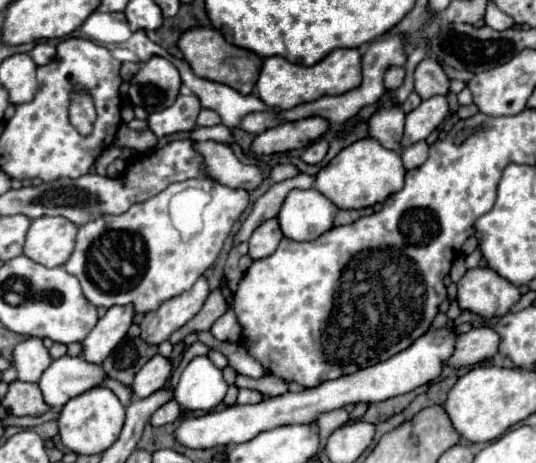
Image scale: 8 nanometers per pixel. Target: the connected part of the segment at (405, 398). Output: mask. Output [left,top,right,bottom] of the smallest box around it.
[363,386,427,422]

